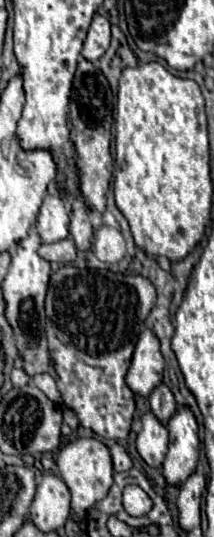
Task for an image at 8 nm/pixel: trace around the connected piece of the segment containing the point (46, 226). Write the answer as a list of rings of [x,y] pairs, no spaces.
[[[46,195],[38,213],[36,229],[44,243],[56,243],[68,237],[68,213],[62,199]]]

